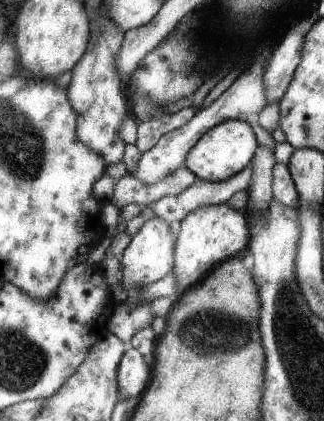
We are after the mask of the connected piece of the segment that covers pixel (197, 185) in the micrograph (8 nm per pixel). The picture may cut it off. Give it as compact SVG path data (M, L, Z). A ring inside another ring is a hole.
M252 166L244 167L236 175L229 176L226 180L208 182L197 179L186 190L177 195L166 195L158 200L147 204L148 208L157 217L166 222L177 221L178 223L188 216L192 210L200 206L210 206L226 203L227 200L238 190L250 187Z

